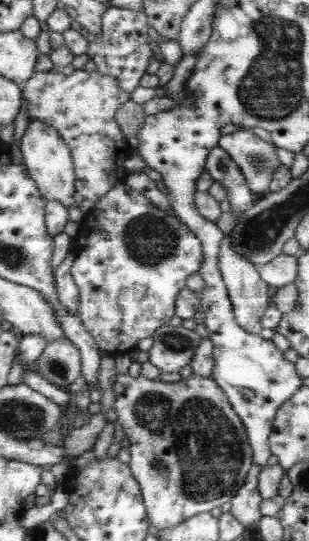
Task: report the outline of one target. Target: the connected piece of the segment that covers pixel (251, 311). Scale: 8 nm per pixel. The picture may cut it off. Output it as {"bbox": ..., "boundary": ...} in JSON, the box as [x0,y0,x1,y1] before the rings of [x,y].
{"bbox":[217,233,271,335],"boundary":[[[230,233],[219,244],[217,268],[224,282],[230,303],[232,304],[232,313],[236,323],[245,332],[259,335],[262,329],[260,316],[263,314],[265,307],[270,303],[271,287],[259,278],[256,266],[251,261],[239,257],[233,251],[233,242],[230,240]]]}

